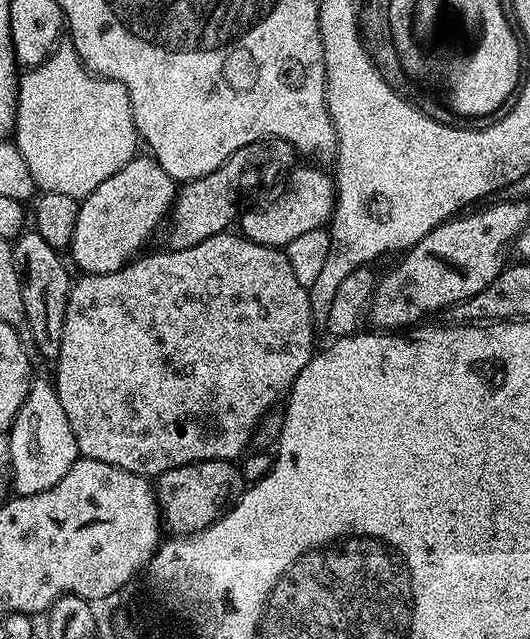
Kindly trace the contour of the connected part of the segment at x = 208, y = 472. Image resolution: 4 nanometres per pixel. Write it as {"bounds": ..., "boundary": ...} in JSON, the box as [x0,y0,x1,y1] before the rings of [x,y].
{"bounds":[156,460,244,537],"boundary":[[[201,460],[195,464],[176,466],[156,478],[158,510],[163,525],[175,537],[192,536],[212,526],[227,508],[242,495],[244,481],[241,467],[229,460]]]}

